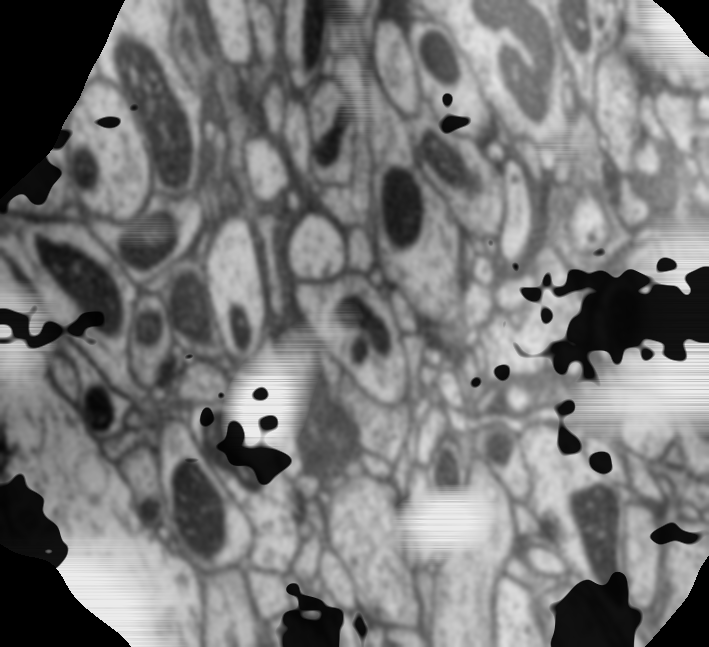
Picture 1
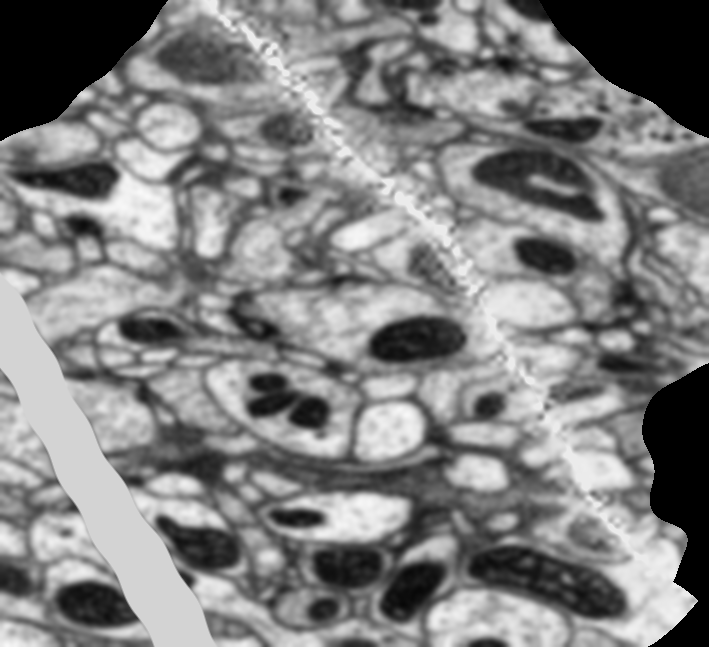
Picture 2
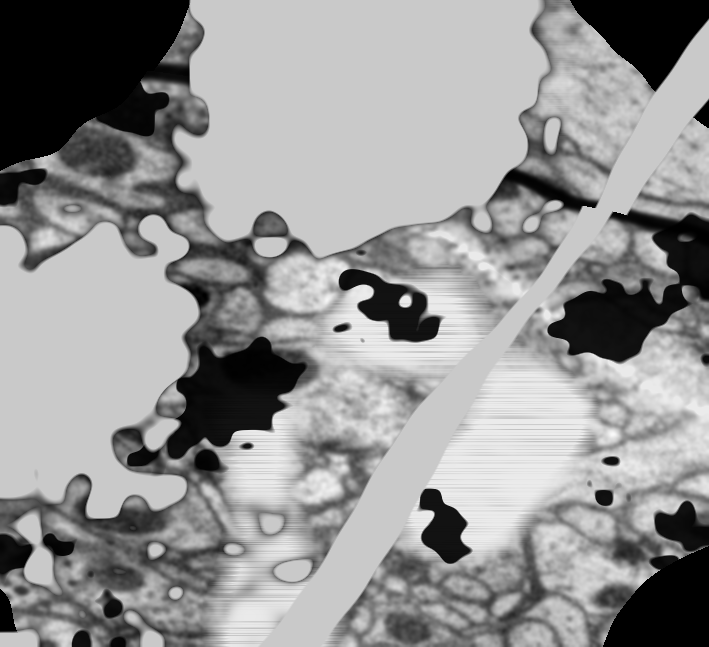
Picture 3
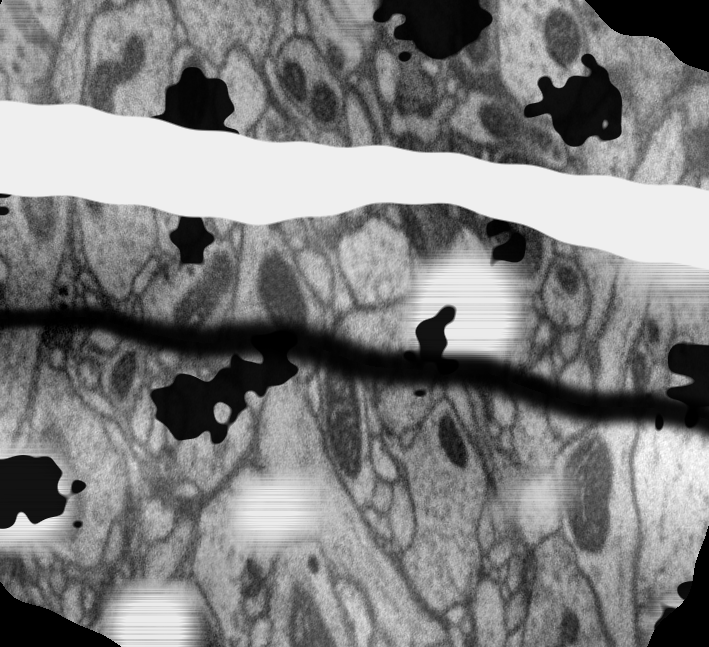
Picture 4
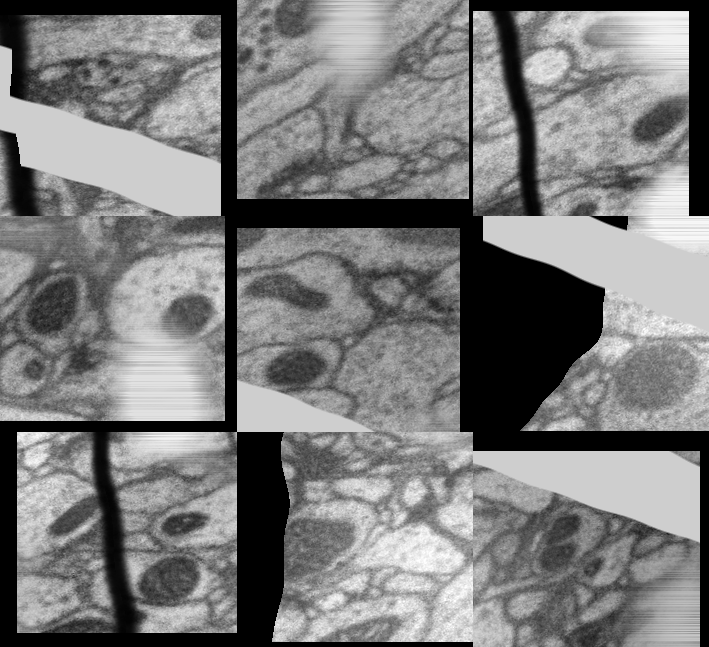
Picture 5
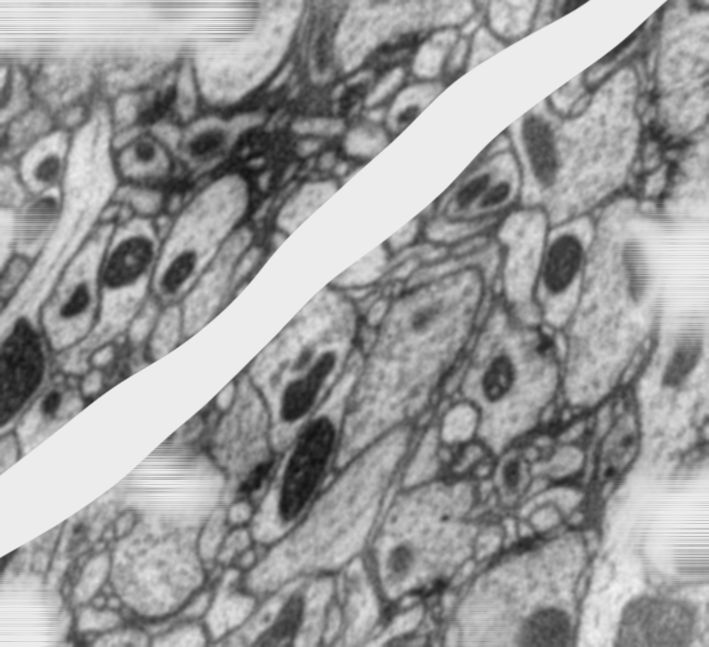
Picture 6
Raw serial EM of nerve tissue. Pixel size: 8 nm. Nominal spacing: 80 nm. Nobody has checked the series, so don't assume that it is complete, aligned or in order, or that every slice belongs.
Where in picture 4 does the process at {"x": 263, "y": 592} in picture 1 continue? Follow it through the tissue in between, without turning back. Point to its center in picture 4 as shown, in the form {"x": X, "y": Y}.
{"x": 537, "y": 514}

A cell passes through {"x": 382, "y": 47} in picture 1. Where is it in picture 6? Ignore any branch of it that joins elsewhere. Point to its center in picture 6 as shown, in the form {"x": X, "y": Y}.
{"x": 525, "y": 233}

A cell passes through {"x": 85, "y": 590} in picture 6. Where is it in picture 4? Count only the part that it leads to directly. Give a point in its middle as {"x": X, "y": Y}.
{"x": 486, "y": 608}

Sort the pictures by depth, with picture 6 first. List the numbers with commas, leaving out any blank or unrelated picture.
6, 5, 4, 3, 2, 1

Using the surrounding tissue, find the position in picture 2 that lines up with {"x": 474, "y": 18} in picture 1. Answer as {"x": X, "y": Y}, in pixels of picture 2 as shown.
{"x": 587, "y": 221}

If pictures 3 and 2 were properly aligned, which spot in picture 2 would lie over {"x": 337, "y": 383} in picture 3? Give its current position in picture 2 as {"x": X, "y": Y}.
{"x": 340, "y": 341}

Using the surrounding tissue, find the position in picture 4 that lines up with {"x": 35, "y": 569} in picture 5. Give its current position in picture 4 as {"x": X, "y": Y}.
{"x": 502, "y": 506}

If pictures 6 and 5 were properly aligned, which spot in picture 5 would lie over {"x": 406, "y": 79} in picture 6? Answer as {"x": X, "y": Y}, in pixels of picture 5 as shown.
{"x": 623, "y": 582}

